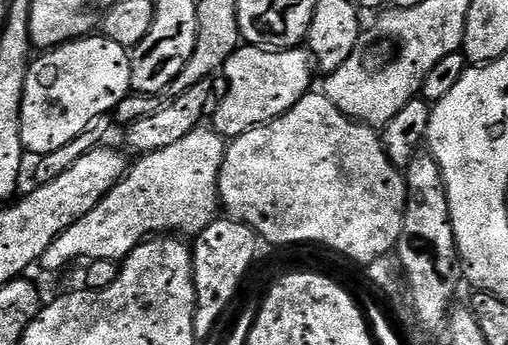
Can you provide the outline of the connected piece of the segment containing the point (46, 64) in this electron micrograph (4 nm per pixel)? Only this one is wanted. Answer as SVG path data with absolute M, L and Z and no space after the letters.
M101 33L75 37L71 43L55 46L55 51L33 60L26 68L20 137L23 148L41 157L68 145L98 119L109 116L131 94L131 52Z

